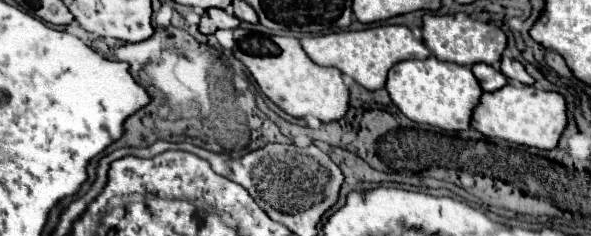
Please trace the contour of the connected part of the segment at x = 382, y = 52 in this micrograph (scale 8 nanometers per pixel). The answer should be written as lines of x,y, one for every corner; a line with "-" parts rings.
376,26
358,32
332,32
326,36
304,36
300,40
304,52
322,66
334,66
342,74
354,78
366,90
384,88
388,70
408,58
428,58
430,50
422,40
416,40
406,26

